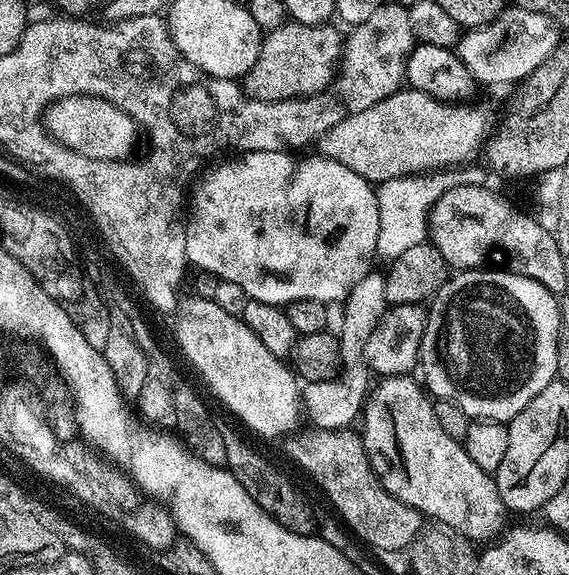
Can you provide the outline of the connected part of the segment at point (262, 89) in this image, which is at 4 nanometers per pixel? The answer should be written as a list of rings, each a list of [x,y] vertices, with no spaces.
[[[289,20],[263,35],[258,60],[254,60],[254,68],[244,75],[242,89],[248,97],[263,102],[316,96],[332,85],[341,57],[342,34],[340,38],[332,24],[315,26]]]

